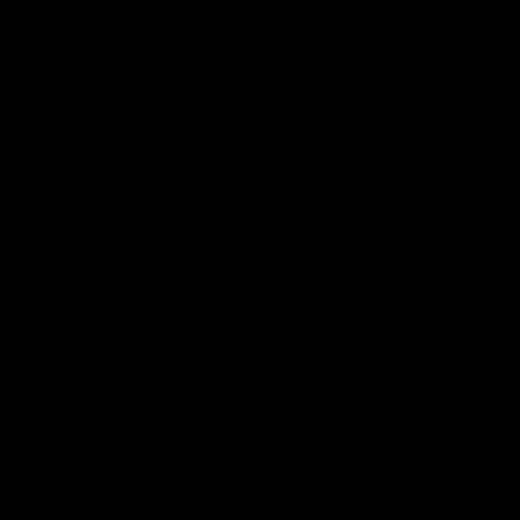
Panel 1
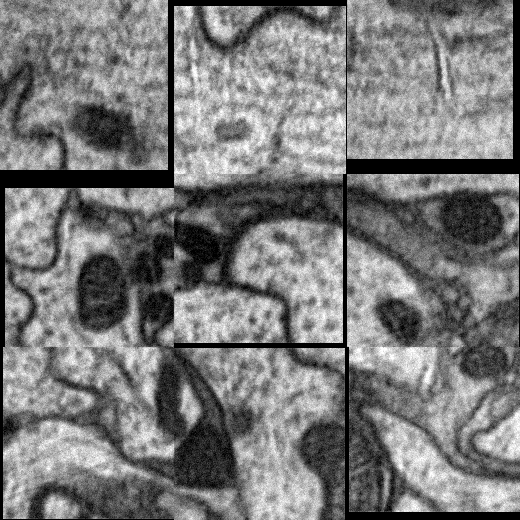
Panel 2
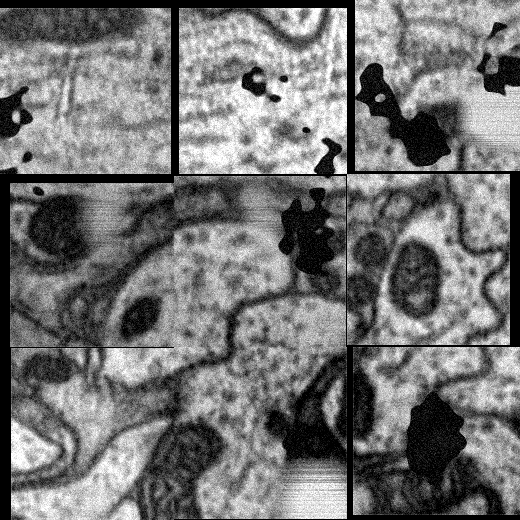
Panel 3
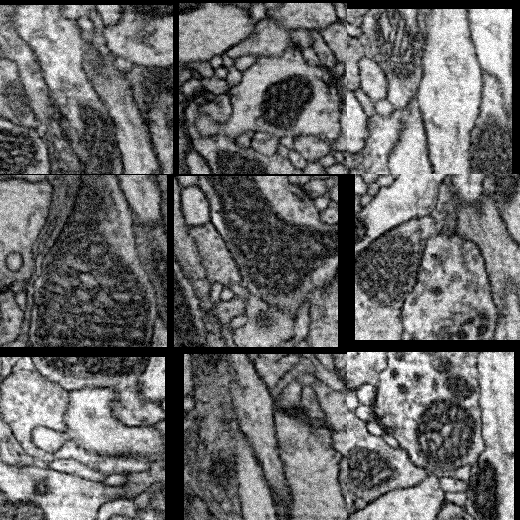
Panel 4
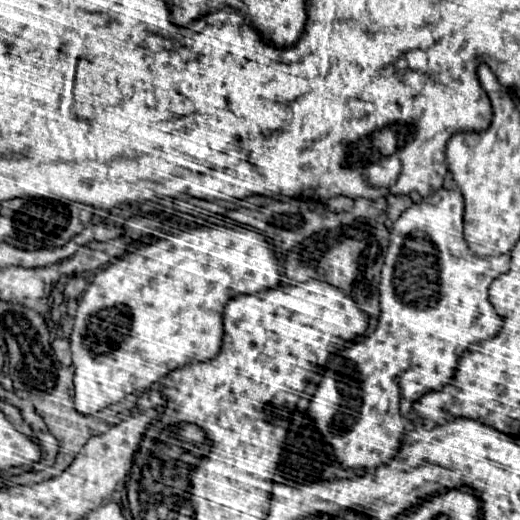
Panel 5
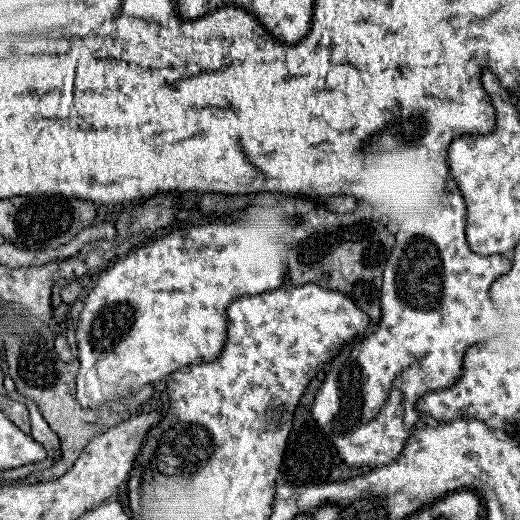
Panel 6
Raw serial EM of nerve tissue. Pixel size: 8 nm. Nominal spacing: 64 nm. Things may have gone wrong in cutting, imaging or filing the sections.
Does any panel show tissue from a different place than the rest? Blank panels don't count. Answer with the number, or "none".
4

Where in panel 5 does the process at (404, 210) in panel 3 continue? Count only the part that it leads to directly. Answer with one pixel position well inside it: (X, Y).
(396, 204)

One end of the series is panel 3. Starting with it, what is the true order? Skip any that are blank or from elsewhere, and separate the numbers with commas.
3, 2, 6, 5

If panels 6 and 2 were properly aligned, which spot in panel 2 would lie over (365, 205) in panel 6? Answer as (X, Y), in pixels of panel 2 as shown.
(159, 219)

